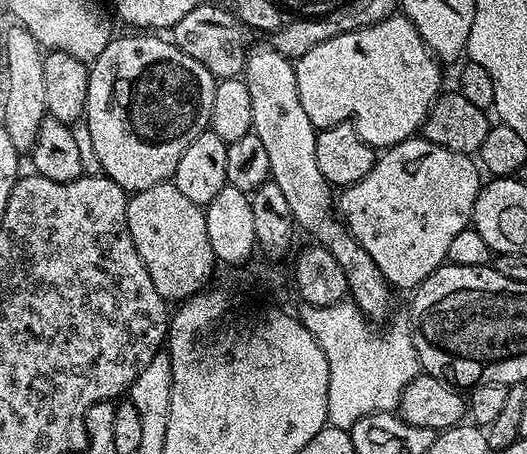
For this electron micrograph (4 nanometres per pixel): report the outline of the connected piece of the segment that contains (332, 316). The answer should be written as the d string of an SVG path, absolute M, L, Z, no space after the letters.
M354 302L307 306L302 310L305 330L317 338L321 350L325 350L325 362L329 362L328 425L350 430L358 420L374 412L398 409L399 395L417 368L410 327L395 324L388 332L374 332L372 321Z

